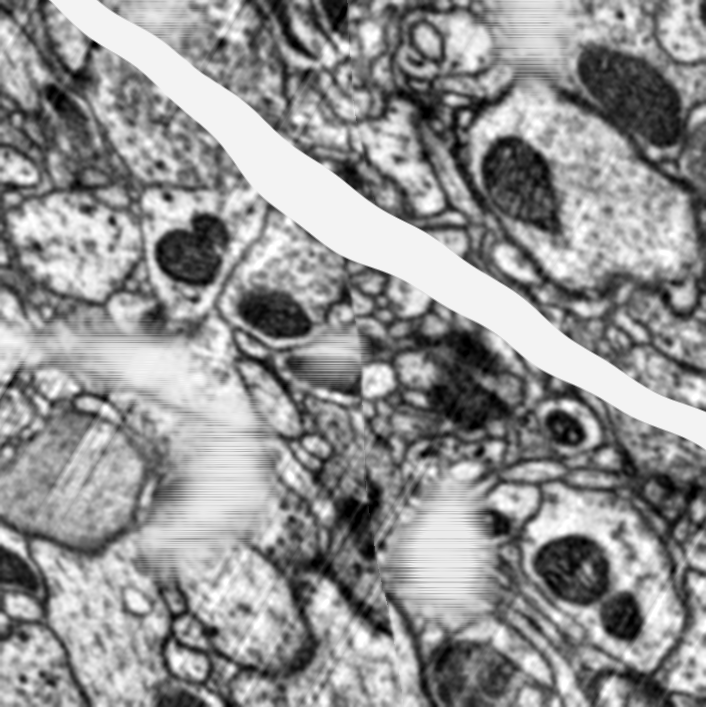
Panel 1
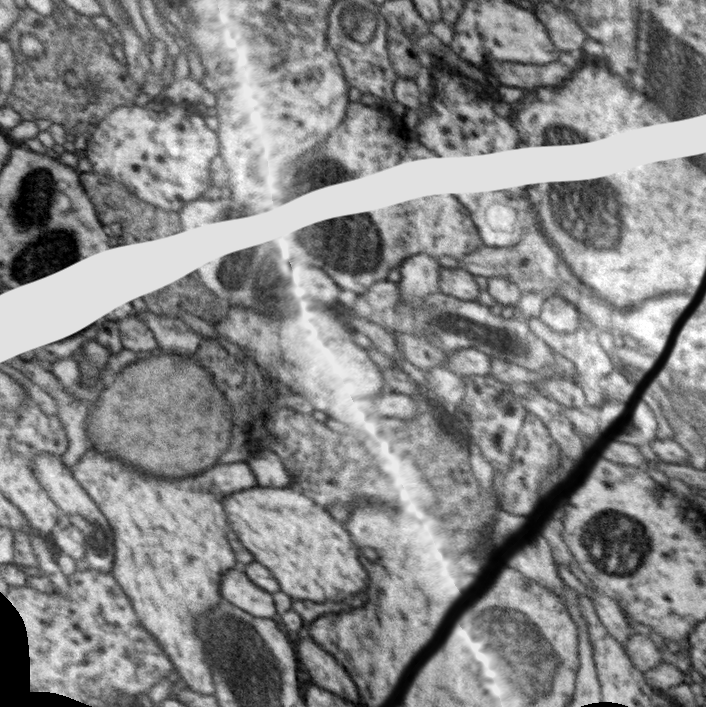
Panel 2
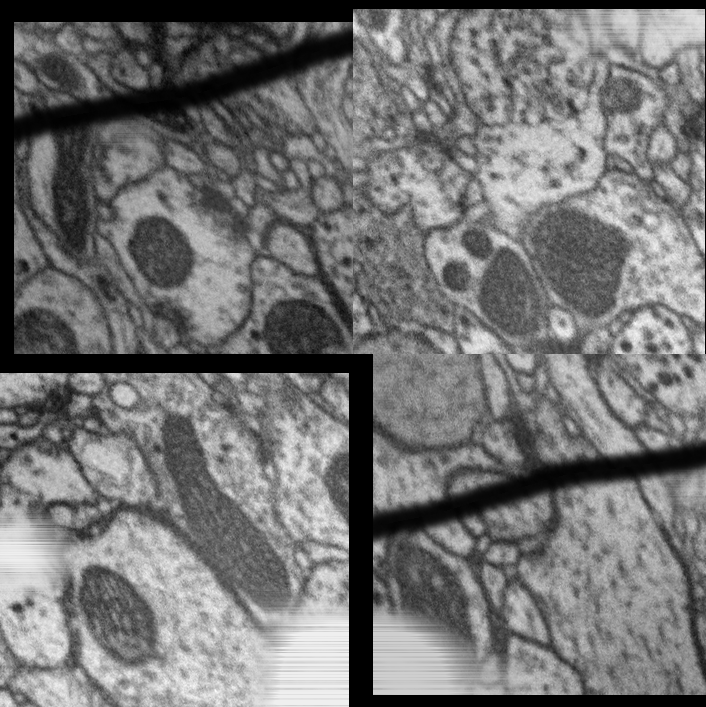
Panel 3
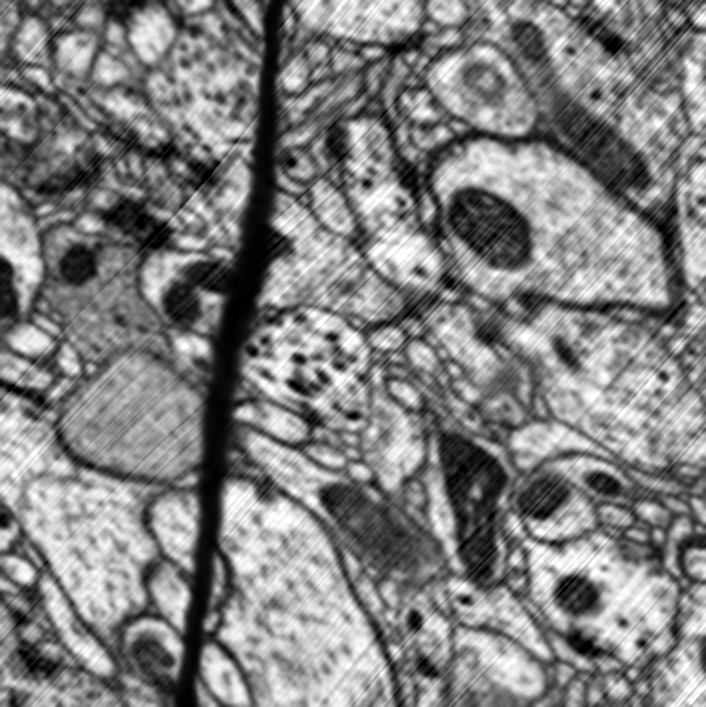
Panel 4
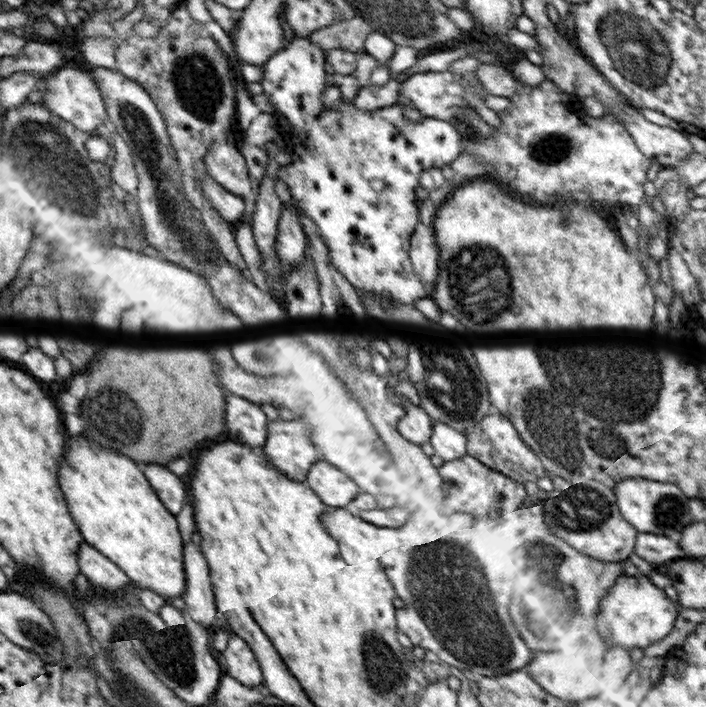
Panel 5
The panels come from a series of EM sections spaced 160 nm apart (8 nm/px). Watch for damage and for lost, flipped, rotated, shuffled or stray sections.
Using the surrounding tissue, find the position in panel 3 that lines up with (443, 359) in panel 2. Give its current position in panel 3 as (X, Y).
(691, 390)

